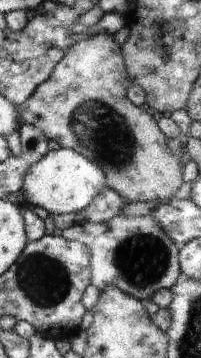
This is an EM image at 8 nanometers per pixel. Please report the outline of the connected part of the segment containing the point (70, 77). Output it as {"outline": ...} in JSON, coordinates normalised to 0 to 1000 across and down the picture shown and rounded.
{"outline":[[[488,89],[428,101],[358,126],[348,142],[259,196],[249,215],[214,226],[169,265],[119,291],[85,293],[100,352],[159,346],[209,363],[239,391],[269,388],[303,413],[348,413],[473,453],[527,494],[522,517],[597,542],[627,564],[836,564],[905,517],[905,461],[826,411],[811,363],[786,360],[776,332],[726,316],[711,296],[667,293],[632,274],[647,243],[612,140],[547,89]]]}

